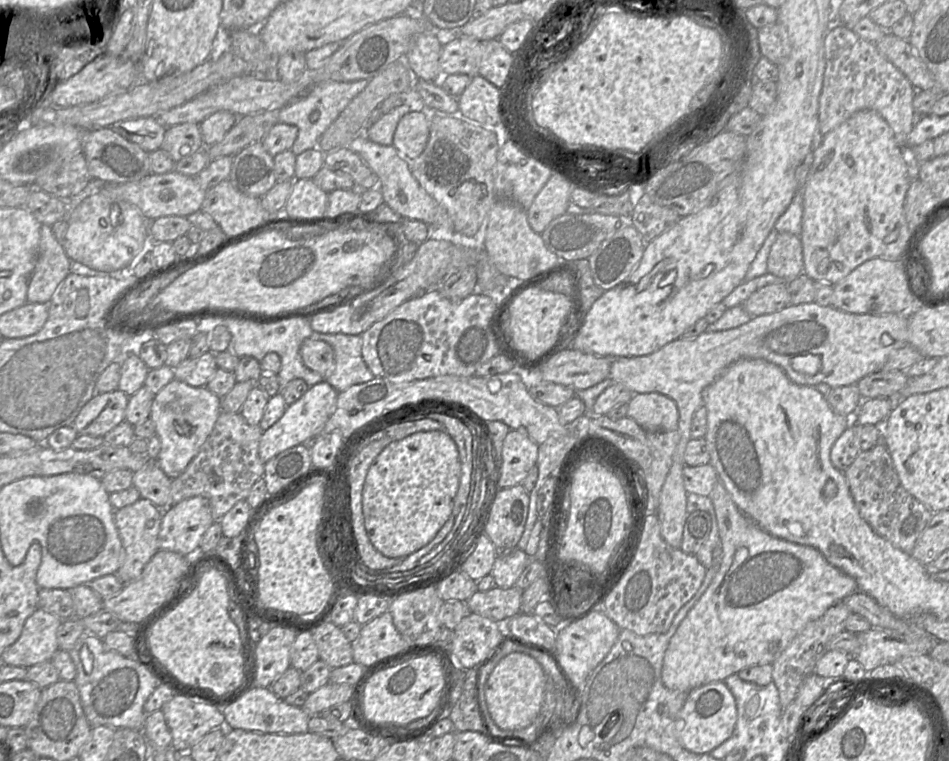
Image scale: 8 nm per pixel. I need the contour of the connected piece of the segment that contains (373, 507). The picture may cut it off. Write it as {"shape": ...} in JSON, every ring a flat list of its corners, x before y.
{"shape":[[444,430,420,431,386,446,367,473,363,515,368,537,389,558,404,558,431,542,449,519,461,477,456,443]]}

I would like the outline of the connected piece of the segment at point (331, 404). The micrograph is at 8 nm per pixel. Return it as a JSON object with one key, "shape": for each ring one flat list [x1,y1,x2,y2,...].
{"shape":[[322,381,310,387,295,403,288,405,284,415,261,436,259,443,261,460,266,463,294,446,311,443,322,434,326,422,336,411,338,394,329,383]]}

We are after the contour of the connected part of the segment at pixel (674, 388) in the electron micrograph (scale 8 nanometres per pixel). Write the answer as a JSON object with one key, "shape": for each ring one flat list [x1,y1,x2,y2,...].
{"shape":[[815,301,788,305,783,309,752,317,747,323,724,331,705,331,692,339,676,339,659,350,644,356,613,358,608,378,624,384,633,393,657,392,675,401,679,411,678,432,680,439,673,454,672,466,660,493,656,515,660,522,661,536,667,544,680,549,687,518,687,491,684,487,684,454,691,439,693,416,703,405,703,390,712,384,730,365,742,359,763,359,779,366,796,384,816,386,826,383,832,388,856,384,863,377,881,371,892,352,908,344,907,314,853,314,833,306,822,306]]}

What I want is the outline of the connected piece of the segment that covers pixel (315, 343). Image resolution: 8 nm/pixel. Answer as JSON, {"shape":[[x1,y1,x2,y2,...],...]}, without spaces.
{"shape":[[308,338,303,341,300,354,306,367,323,377,330,376,335,368,335,352,327,342]]}

